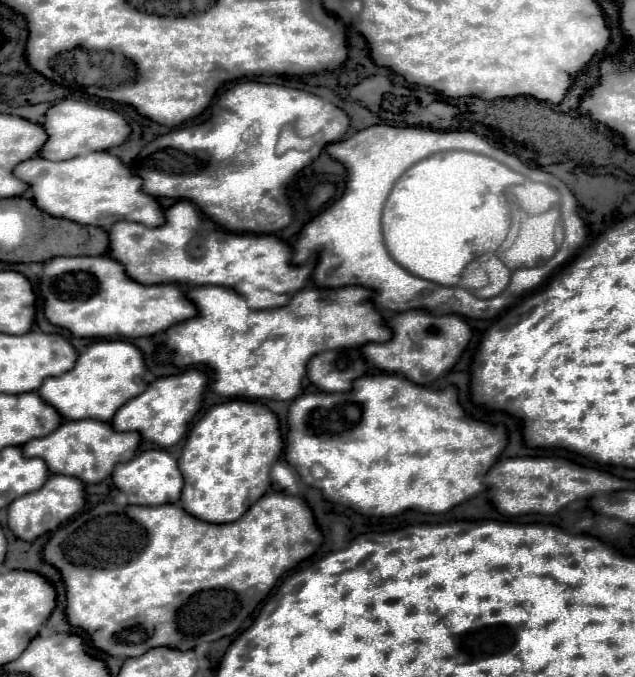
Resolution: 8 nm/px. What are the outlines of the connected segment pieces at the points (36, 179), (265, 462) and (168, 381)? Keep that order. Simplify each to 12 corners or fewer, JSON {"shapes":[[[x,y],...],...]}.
{"shapes":[[[109,152],[13,168],[53,218],[161,224],[155,198]],[[245,400],[211,406],[177,460],[177,504],[235,522],[269,490],[279,422]],[[205,374],[157,378],[109,420],[161,448],[185,436]]]}

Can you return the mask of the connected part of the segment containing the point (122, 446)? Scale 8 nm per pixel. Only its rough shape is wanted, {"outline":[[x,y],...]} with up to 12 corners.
{"outline":[[61,422],[21,446],[51,474],[103,482],[137,452],[107,422]]}

